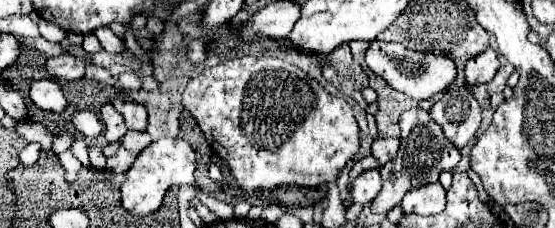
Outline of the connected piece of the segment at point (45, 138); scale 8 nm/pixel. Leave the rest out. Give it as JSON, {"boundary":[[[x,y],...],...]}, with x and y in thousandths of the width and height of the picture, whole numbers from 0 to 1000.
{"boundary":[[[32,535],[29,579],[32,579],[43,614],[50,614],[50,623],[68,623],[68,632],[76,640],[76,667],[79,667],[83,684],[101,684],[97,640],[94,640],[97,588],[94,588],[86,561],[79,561],[76,544],[65,544],[65,535]]]}

